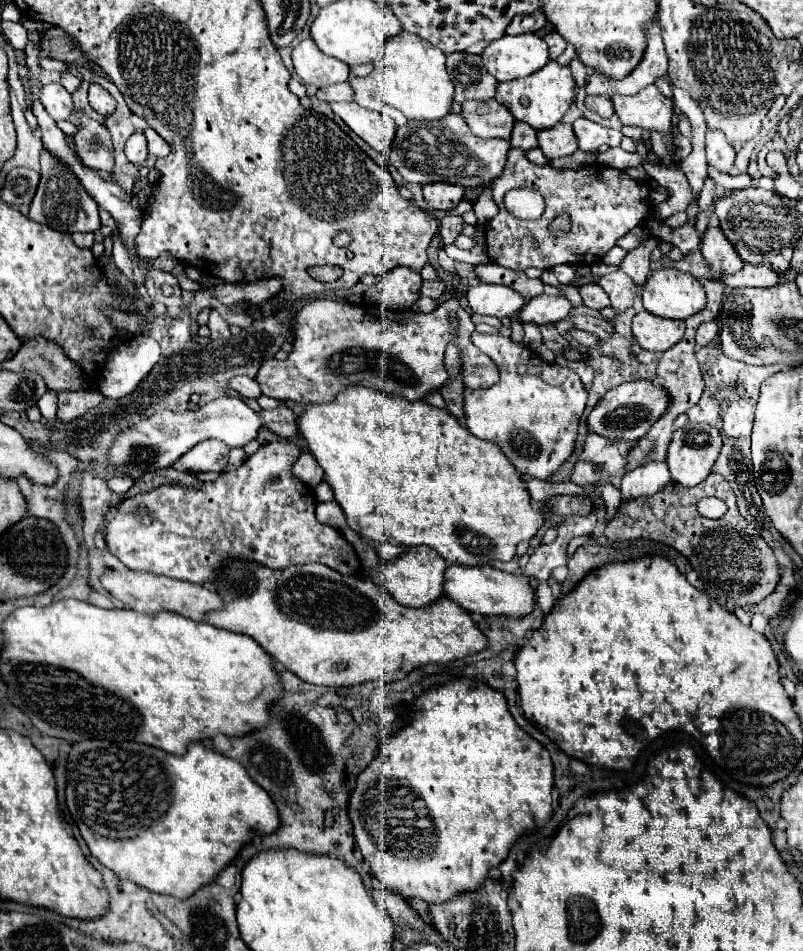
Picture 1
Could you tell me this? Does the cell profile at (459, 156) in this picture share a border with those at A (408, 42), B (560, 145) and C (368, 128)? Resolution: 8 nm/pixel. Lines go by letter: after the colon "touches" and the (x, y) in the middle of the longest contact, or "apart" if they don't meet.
A: touches (429, 119)
B: apart
C: touches (392, 140)

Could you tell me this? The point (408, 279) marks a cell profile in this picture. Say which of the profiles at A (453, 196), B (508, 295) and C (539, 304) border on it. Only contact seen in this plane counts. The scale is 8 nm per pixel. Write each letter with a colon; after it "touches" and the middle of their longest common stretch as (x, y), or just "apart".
A: apart
B: apart
C: apart

